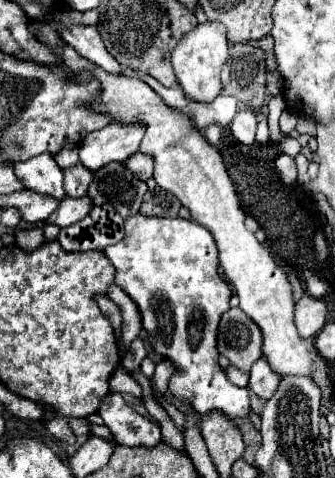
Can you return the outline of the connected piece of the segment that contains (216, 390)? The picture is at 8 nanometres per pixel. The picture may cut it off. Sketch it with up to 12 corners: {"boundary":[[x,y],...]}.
{"boundary":[[128,217],[104,249],[138,305],[168,391],[248,417],[216,335],[230,309],[196,221]]}

